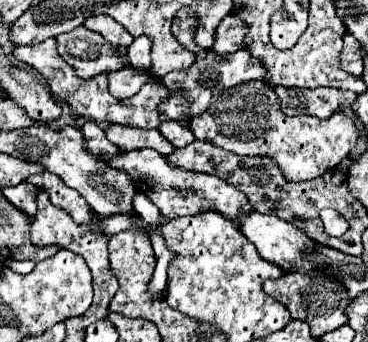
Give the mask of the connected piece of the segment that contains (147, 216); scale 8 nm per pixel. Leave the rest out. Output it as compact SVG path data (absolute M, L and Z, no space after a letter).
M135 193L135 197L133 197L133 209L135 209L135 213L139 213L151 225L157 221L159 209L147 197L143 197L143 193Z

